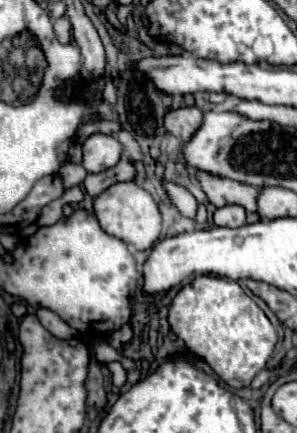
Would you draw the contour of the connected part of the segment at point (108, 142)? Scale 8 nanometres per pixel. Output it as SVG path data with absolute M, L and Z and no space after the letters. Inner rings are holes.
M92 134L84 142L84 162L86 172L102 172L118 164L122 146L118 140L106 134Z

